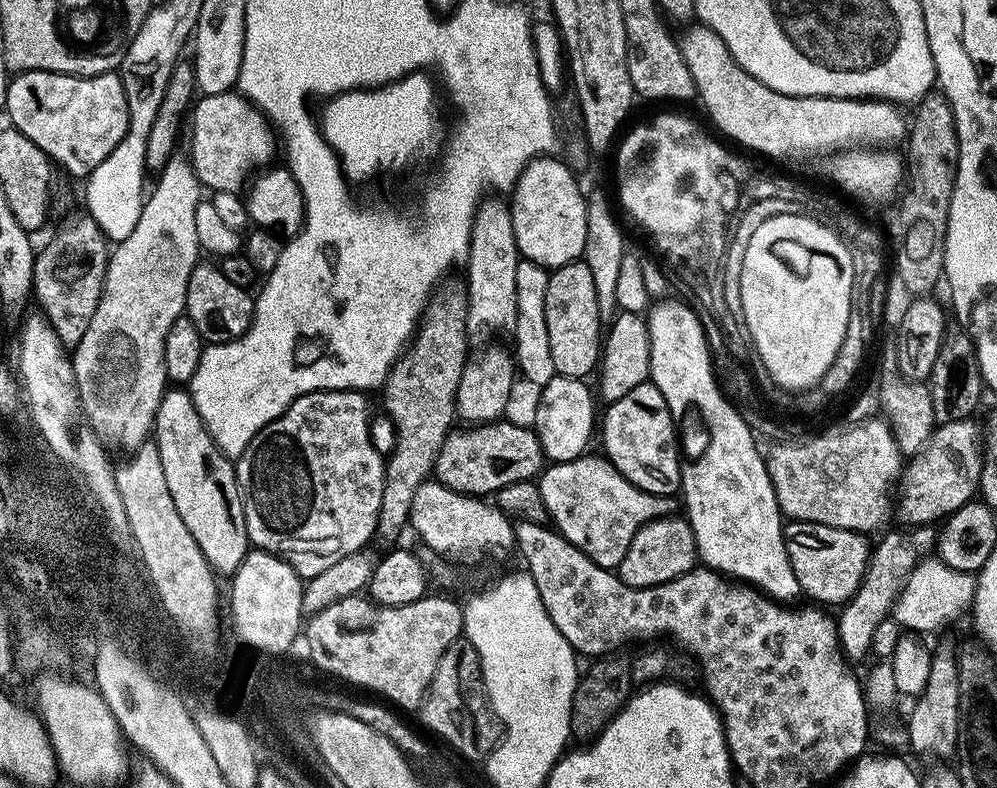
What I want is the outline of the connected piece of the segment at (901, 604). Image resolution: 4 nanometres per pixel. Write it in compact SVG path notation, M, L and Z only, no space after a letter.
M938 558L920 561L891 610L892 618L903 629L914 634L936 632L954 621L962 611L975 603L977 581L971 573L952 570Z

